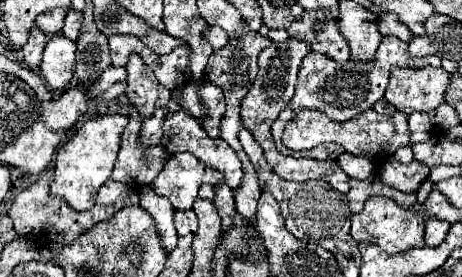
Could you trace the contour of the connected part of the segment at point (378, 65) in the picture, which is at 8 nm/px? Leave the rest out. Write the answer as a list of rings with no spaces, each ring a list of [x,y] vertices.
[[[388,35],[380,41],[374,61],[346,61],[344,65],[338,65],[334,59],[314,53],[310,51],[310,55],[302,61],[300,71],[298,71],[298,83],[296,83],[296,93],[290,99],[288,107],[276,117],[276,121],[272,123],[272,137],[276,143],[276,149],[284,155],[292,155],[292,157],[310,157],[310,159],[338,159],[338,155],[344,153],[342,145],[336,143],[324,143],[318,145],[310,151],[290,151],[284,147],[282,143],[282,131],[286,127],[286,123],[292,119],[292,115],[296,115],[300,109],[318,109],[324,111],[326,115],[330,115],[330,119],[350,119],[366,109],[370,109],[378,99],[384,97],[386,85],[388,85],[388,77],[390,77],[390,69],[398,65],[398,67],[440,67],[440,57],[426,57],[426,59],[410,59],[410,55],[406,55],[406,43],[400,41],[394,35]]]

